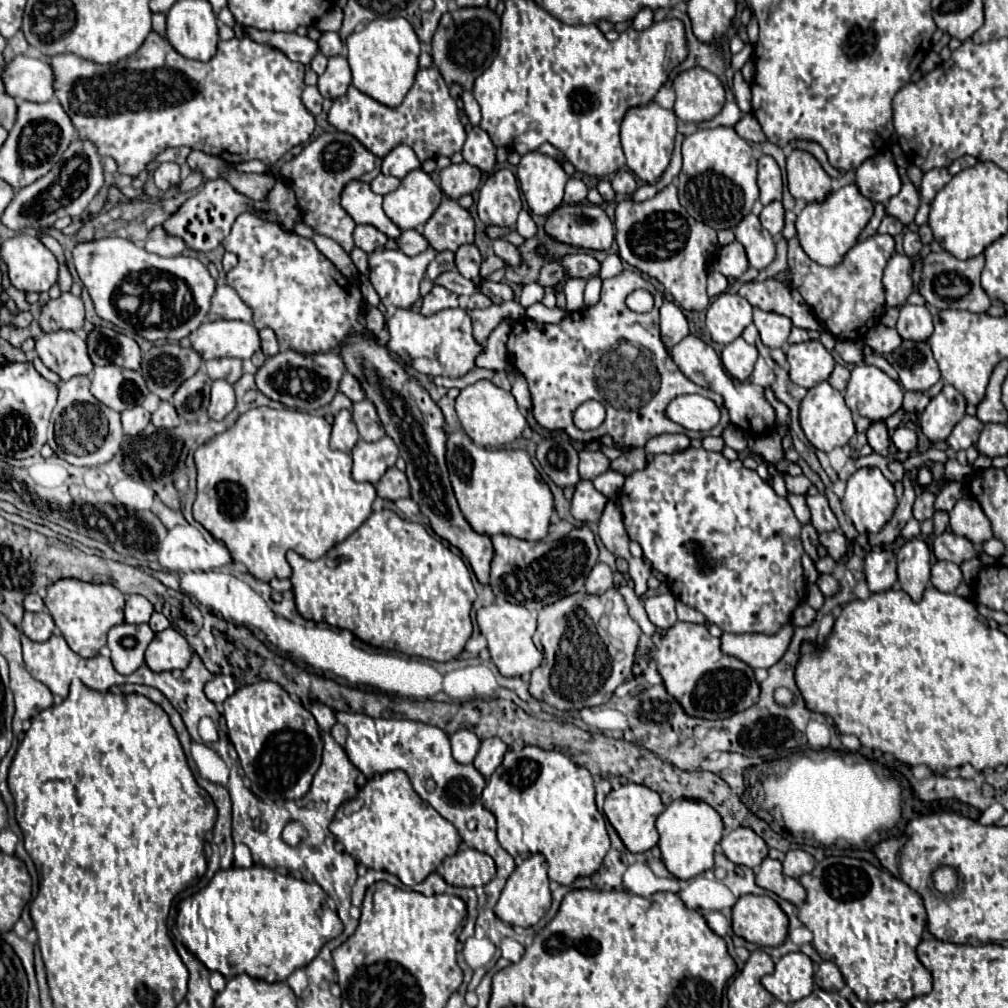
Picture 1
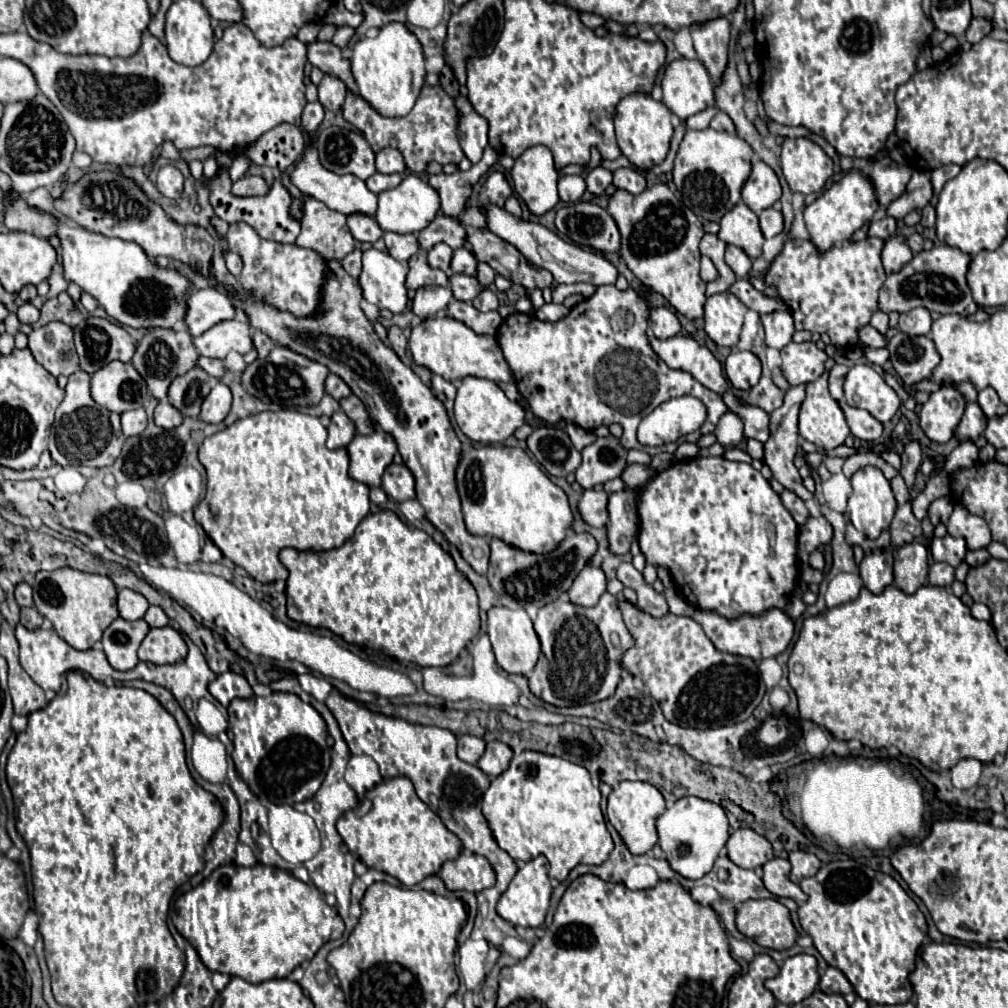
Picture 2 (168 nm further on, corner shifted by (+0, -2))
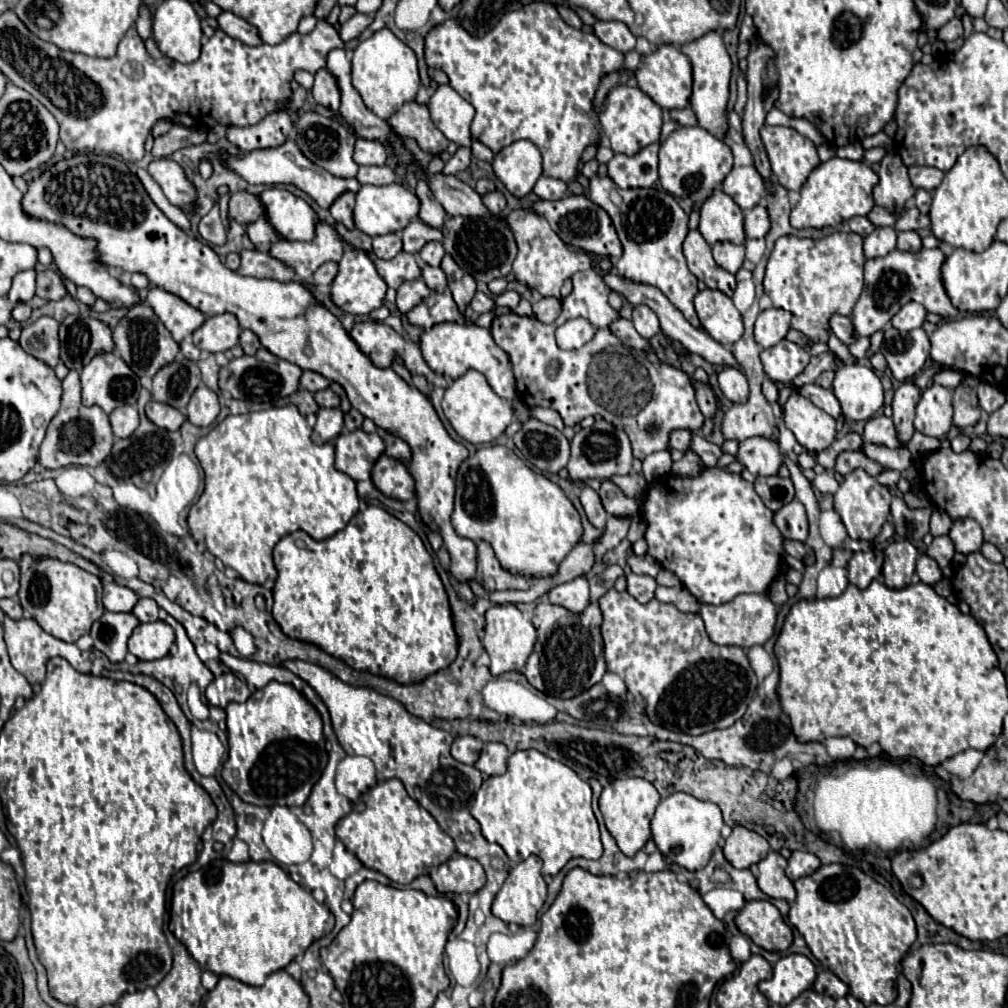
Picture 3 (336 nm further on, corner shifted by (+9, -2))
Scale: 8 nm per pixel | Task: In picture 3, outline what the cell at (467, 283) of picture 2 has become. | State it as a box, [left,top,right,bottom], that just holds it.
[422,266,448,292]

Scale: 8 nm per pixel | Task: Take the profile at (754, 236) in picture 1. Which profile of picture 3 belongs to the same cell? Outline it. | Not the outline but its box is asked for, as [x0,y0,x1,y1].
[700,190,744,246]

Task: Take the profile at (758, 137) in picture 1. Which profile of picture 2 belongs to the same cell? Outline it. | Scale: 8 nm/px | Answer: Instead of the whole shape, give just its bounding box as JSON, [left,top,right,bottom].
[711,112,735,134]

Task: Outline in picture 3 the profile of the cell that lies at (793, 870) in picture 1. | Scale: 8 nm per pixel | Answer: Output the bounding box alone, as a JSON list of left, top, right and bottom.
[786,852,820,882]

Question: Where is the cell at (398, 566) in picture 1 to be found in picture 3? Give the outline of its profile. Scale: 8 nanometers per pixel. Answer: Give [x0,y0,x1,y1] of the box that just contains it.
[272,506,458,684]

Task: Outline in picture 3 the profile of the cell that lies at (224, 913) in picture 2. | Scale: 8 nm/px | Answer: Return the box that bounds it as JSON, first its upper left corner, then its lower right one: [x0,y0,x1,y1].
[168,858,334,986]

